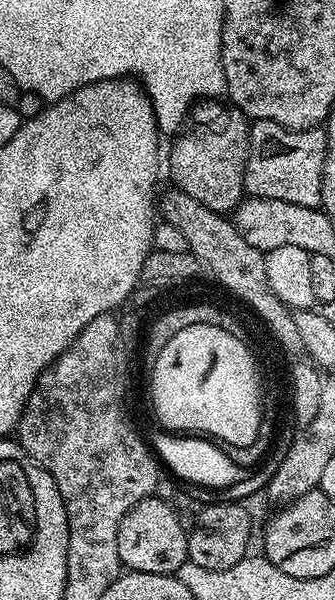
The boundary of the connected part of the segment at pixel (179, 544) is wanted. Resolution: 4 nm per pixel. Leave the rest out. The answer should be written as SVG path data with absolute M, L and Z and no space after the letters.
M166 498L143 499L121 521L117 529L119 562L127 571L175 575L187 558L187 532L180 521L180 512Z

